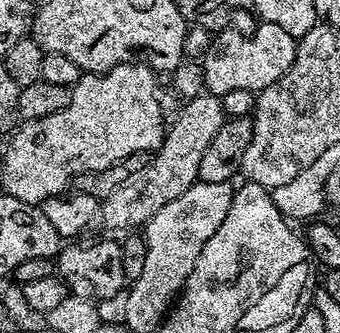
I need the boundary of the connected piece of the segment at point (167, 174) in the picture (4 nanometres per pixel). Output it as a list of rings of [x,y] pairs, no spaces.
[[[208,92],[188,99],[182,106],[185,107],[182,108],[181,115],[174,122],[172,119],[165,132],[165,141],[150,157],[149,165],[144,166],[126,186],[120,186],[110,198],[100,203],[100,221],[105,221],[111,229],[125,232],[130,228],[144,227],[149,217],[163,208],[163,204],[183,196],[187,188],[199,181],[199,163],[203,161],[203,152],[207,152],[211,140],[215,140],[215,132],[223,128],[227,115],[221,107],[220,97]]]

